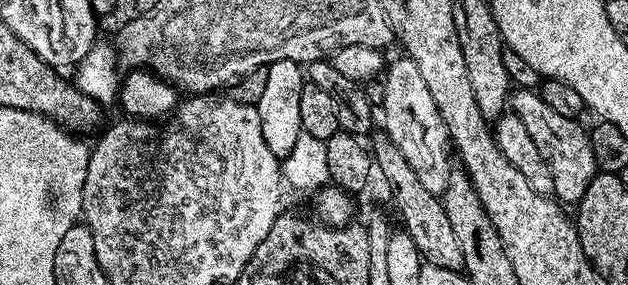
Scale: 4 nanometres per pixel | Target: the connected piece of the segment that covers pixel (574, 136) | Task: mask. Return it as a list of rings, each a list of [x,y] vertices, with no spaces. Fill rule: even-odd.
[[[532,89],[517,90],[511,96],[510,111],[520,118],[522,125],[526,125],[526,131],[530,133],[530,137],[534,137],[538,153],[542,153],[542,157],[547,161],[550,173],[554,177],[555,198],[564,205],[579,204],[590,181],[598,174],[591,134],[587,130],[583,131],[577,120],[562,117],[562,113],[550,109],[544,98]]]

